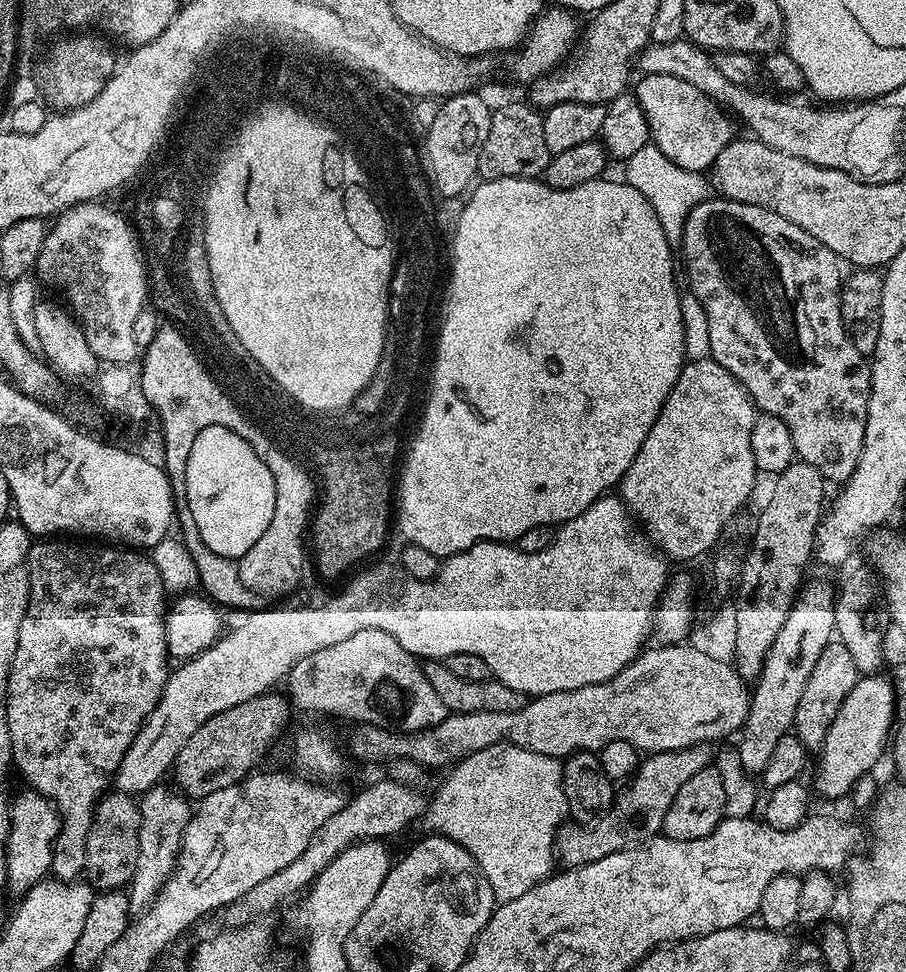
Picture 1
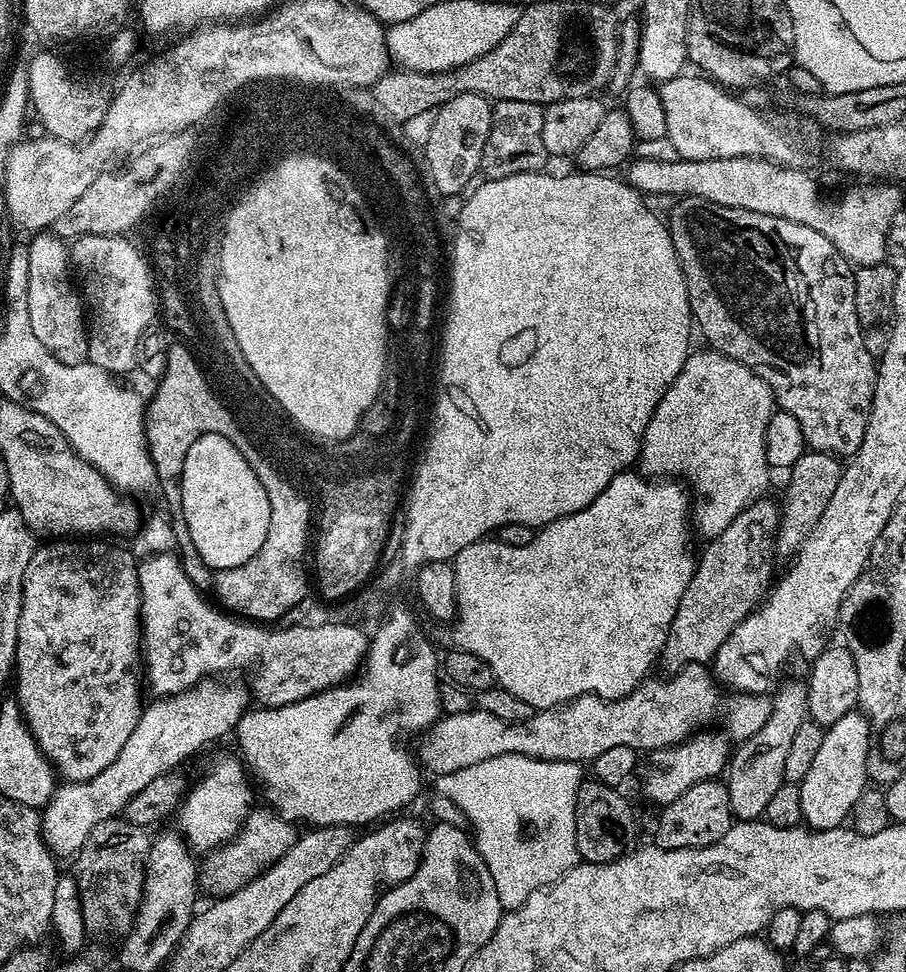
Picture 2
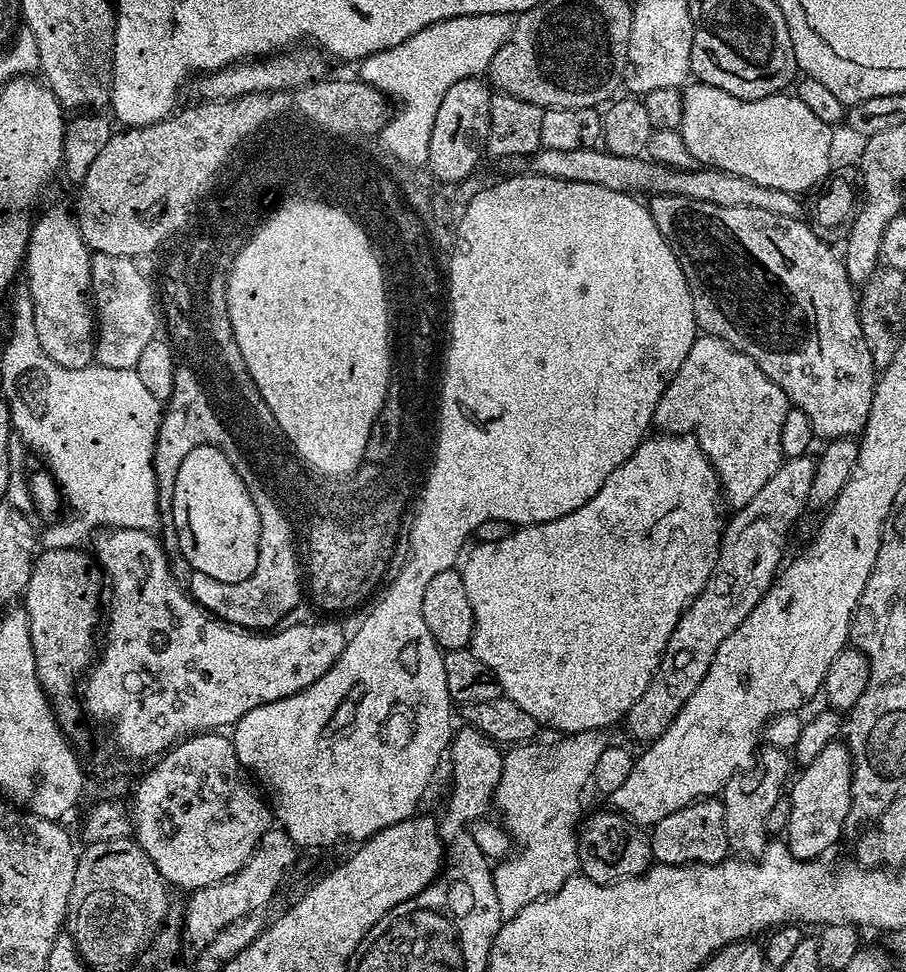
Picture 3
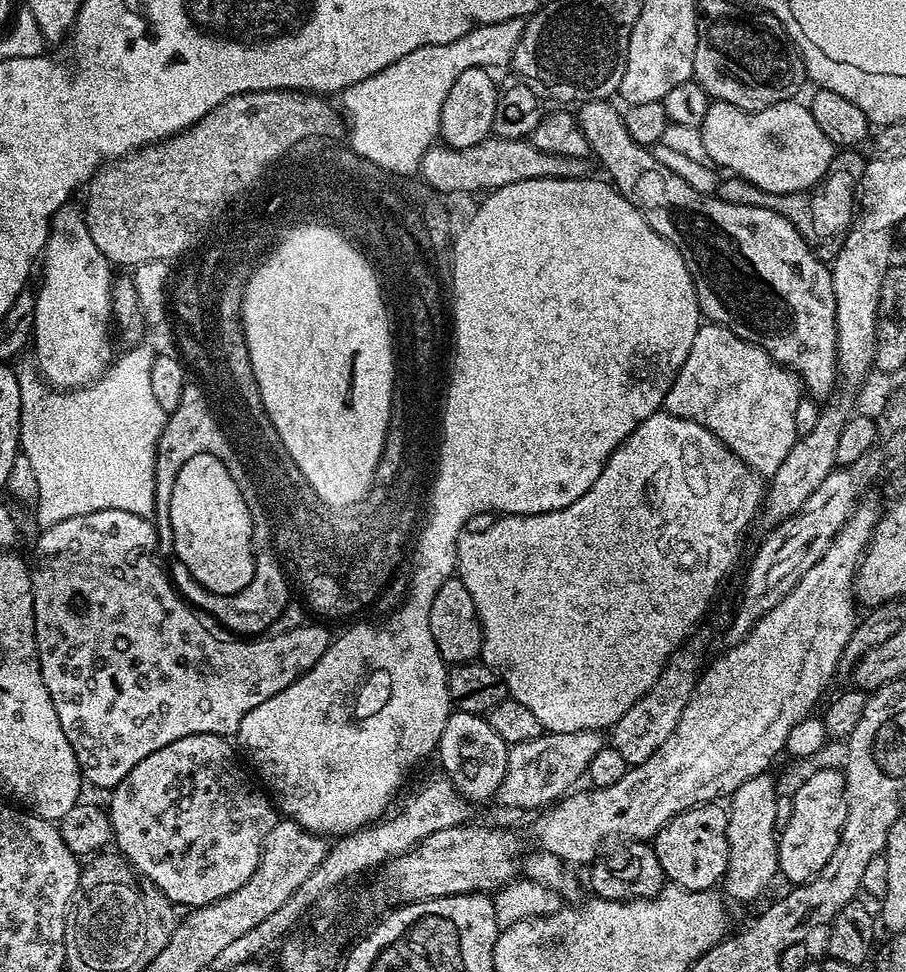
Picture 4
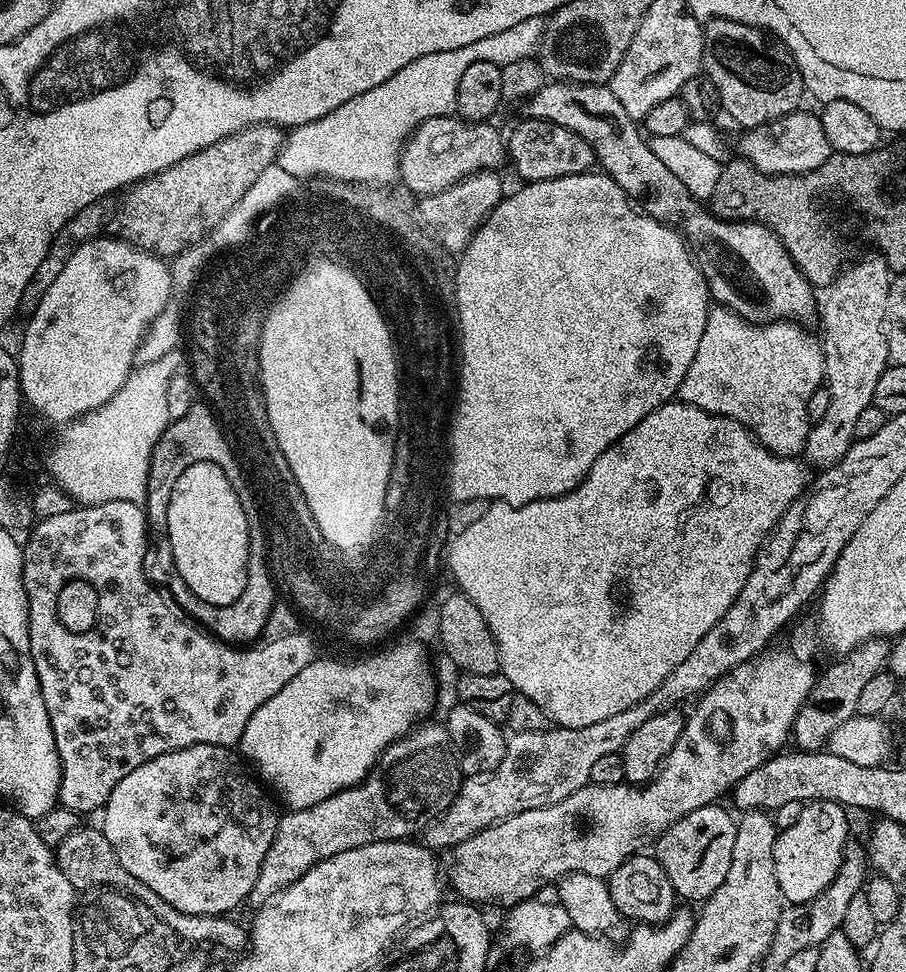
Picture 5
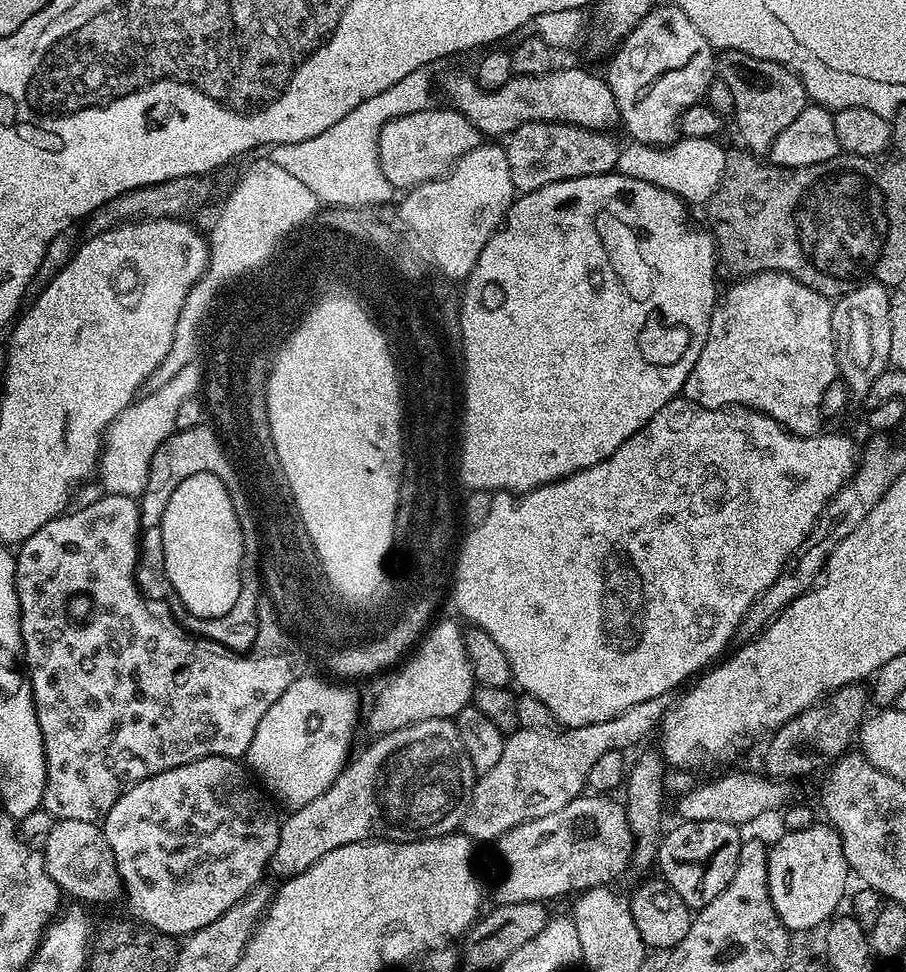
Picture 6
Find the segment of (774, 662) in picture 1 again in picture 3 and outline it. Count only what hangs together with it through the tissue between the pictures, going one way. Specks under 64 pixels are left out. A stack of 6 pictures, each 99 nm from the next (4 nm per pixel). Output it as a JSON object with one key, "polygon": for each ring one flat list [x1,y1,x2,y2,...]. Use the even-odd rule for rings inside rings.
{"polygon":[[773,746,761,747,757,751,756,759,753,760,752,765,737,772,734,778,730,778,730,782,726,782,722,799,726,814,726,838,728,839,728,847,733,853,744,858,759,858,764,853,766,845,770,843,770,833,766,830,766,818,770,818,770,809,774,807,774,802,778,802,778,798,785,795,786,785,790,780,788,760,790,764,790,756,787,751]]}

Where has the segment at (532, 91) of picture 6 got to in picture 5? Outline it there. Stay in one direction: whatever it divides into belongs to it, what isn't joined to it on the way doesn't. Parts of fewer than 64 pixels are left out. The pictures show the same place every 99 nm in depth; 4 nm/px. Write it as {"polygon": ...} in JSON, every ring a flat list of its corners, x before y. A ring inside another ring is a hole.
{"polygon":[[545,82,542,90,538,90,538,94,534,94,529,100,523,101,522,109,523,115,534,120,549,120,558,126,566,126,566,130,570,130,574,134,578,134,592,149,596,155,596,164,602,169,603,175,610,177,614,182,618,182,618,186,627,194,628,199,635,202,648,215,661,220,664,224,671,224,673,228,677,229,684,238,684,243,688,245,693,260,696,261,698,270,702,274,702,278,708,287,708,295,721,308,729,308,734,314,741,316,743,320,748,320,752,324,775,324,777,320,787,320,789,322,808,322,808,320,817,315,818,312,818,296,815,296,814,285,804,277,802,270,794,262,794,258,787,252,786,246,780,241,779,237,775,235,764,224,758,224,754,221,744,220,724,220,718,217,711,211,708,206,705,206,699,199,696,199,694,194,690,192,682,184,682,182,674,176,671,170,666,167,665,163,659,159,654,151,651,150,649,141,646,139,645,133,642,131,641,125,637,121,630,118,630,114,626,114,626,110,622,107,622,102,618,102,618,98,614,98,611,87,603,84,569,84,567,82]]}

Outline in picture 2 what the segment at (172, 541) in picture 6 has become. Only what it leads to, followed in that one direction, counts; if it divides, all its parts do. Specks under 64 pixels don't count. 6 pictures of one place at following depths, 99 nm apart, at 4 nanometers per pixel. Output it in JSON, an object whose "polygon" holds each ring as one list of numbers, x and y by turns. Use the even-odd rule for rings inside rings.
{"polygon":[[204,436,204,440,200,440,200,444,192,448,192,452,188,452,188,468,184,468,184,512,188,512,185,528,208,568,237,568,250,562,250,558,254,558,254,554,262,550,262,542,266,542,269,510,266,486,258,484,258,474,234,444,220,440,220,436]]}

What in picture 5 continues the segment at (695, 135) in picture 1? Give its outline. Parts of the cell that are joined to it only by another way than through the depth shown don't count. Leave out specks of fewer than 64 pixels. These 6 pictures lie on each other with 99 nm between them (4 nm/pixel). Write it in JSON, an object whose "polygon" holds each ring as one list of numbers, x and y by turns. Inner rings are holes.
{"polygon":[[797,110,786,114,773,124,747,129,740,140,739,155,766,175,798,175,822,166,822,162,826,162,833,150,830,142,826,142,819,115,812,113,811,116,804,111]]}

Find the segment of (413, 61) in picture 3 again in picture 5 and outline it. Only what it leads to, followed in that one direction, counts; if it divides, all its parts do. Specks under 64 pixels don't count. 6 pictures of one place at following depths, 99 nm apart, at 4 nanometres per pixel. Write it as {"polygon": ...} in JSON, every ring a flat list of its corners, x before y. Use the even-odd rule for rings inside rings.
{"polygon":[[526,18,499,34,490,34,470,46,458,50,442,50,438,54,422,54,410,66,402,66,394,78,386,78,382,86,342,102,338,110,330,110,322,118,291,129,280,148,278,163,286,174,301,182,311,172,327,172,349,179,389,180,400,178,400,152,412,132,422,122,456,112,458,82,462,73,474,62,494,62,504,68,518,58,532,56,537,51,544,32,542,18]]}

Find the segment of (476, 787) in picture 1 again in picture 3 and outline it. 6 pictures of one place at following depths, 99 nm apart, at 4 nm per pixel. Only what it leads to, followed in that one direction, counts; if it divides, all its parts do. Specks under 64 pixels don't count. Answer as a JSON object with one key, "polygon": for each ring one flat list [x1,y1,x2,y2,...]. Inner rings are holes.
{"polygon":[[595,728,585,732,565,735,557,744,540,744,529,742,509,747,504,752,502,776,496,787,494,804,504,815,504,824,516,843,516,853,508,856,492,869,494,890,498,894,498,910,501,917,517,916,530,902,541,900,551,892,556,892,571,876,577,875,580,866,580,855,576,845,578,825,582,820,580,812,580,795,584,787,589,787,594,762,598,762,602,750,606,750,610,743,607,731]]}

